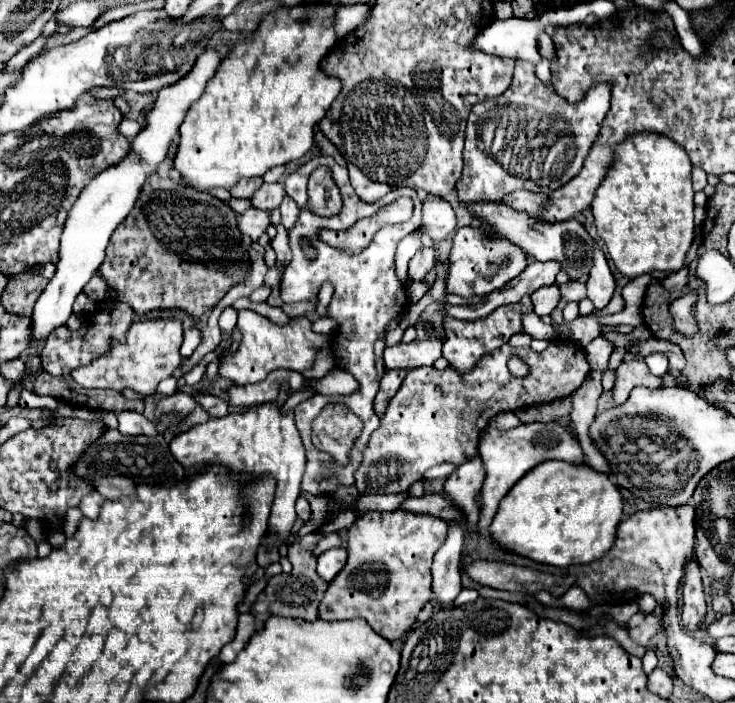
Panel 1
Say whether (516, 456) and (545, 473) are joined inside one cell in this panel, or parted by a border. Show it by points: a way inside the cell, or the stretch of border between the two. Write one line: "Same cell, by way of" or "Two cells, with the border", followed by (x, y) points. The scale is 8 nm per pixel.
Two cells, with the border (488, 532), (501, 500), (529, 470), (549, 460), (562, 460), (574, 465), (586, 463)

